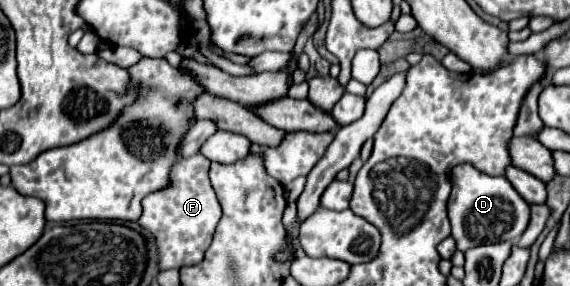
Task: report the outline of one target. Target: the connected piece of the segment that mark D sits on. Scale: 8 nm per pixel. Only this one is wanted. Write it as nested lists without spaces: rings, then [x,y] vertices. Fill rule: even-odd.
[[[469,163],[451,169],[451,195],[447,201],[447,215],[451,221],[451,237],[459,251],[467,251],[485,243],[515,241],[529,225],[529,205],[509,185],[505,177],[491,177]]]

